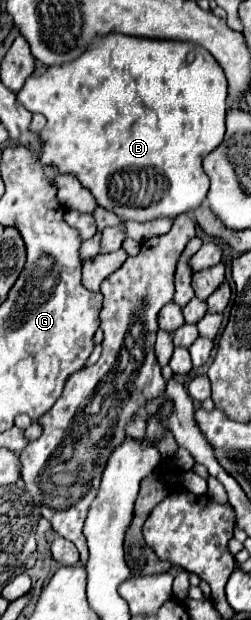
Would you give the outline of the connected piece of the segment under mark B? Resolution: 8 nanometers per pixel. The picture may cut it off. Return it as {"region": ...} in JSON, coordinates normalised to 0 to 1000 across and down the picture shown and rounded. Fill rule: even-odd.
{"region":[[[422,55],[390,58],[351,71],[351,81],[255,103],[183,106],[183,116],[143,116],[104,129],[88,139],[72,158],[120,181],[159,181],[183,190],[183,203],[159,213],[159,265],[215,268],[239,281],[287,281],[319,290],[335,303],[359,306],[390,332],[454,342],[478,355],[542,355],[542,358],[590,358],[606,352],[701,352],[725,342],[773,339],[805,329],[805,323],[829,313],[837,290],[805,277],[805,255],[876,235],[892,219],[892,190],[900,190],[900,155],[908,155],[908,132],[892,123],[892,113],[853,103],[853,94],[773,68],[717,68],[717,65],[606,65],[606,61],[542,61],[542,58],[494,58],[494,55]]]}

